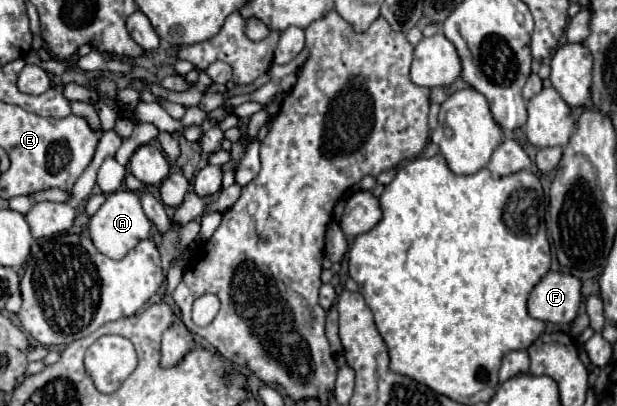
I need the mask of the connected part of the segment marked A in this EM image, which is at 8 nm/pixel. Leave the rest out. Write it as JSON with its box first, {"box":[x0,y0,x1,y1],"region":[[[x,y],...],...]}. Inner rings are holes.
{"box":[90,189,152,259],"region":[[[128,189],[110,193],[106,197],[106,203],[98,209],[98,213],[94,217],[90,217],[90,237],[96,245],[96,249],[112,259],[122,259],[132,247],[136,247],[136,243],[140,243],[142,239],[148,239],[150,229],[152,229],[152,223],[144,215],[138,193],[128,191]]]}

